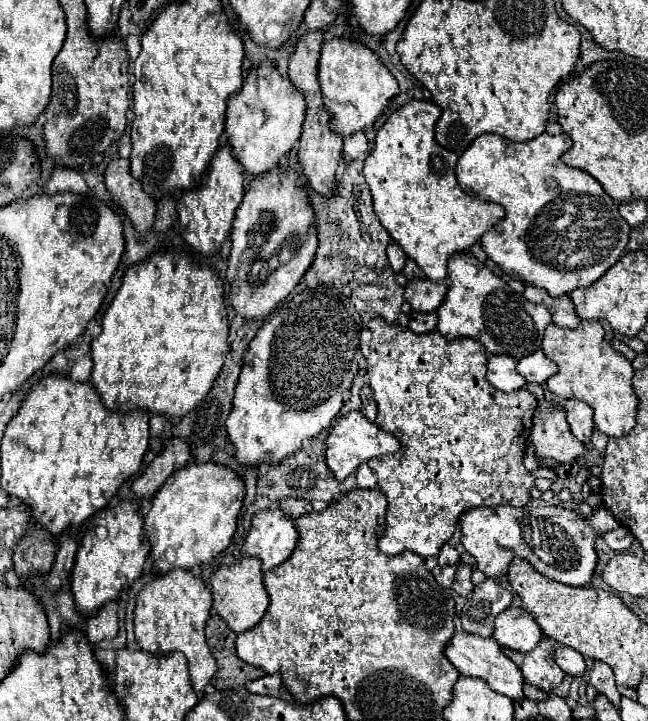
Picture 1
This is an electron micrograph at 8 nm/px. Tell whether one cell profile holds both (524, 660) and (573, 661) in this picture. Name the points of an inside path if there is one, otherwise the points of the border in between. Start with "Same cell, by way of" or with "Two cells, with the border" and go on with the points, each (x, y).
Two cells, with the border (564, 645), (562, 648), (556, 649), (554, 657), (555, 662), (561, 667), (561, 670), (564, 670), (566, 672), (566, 675)

